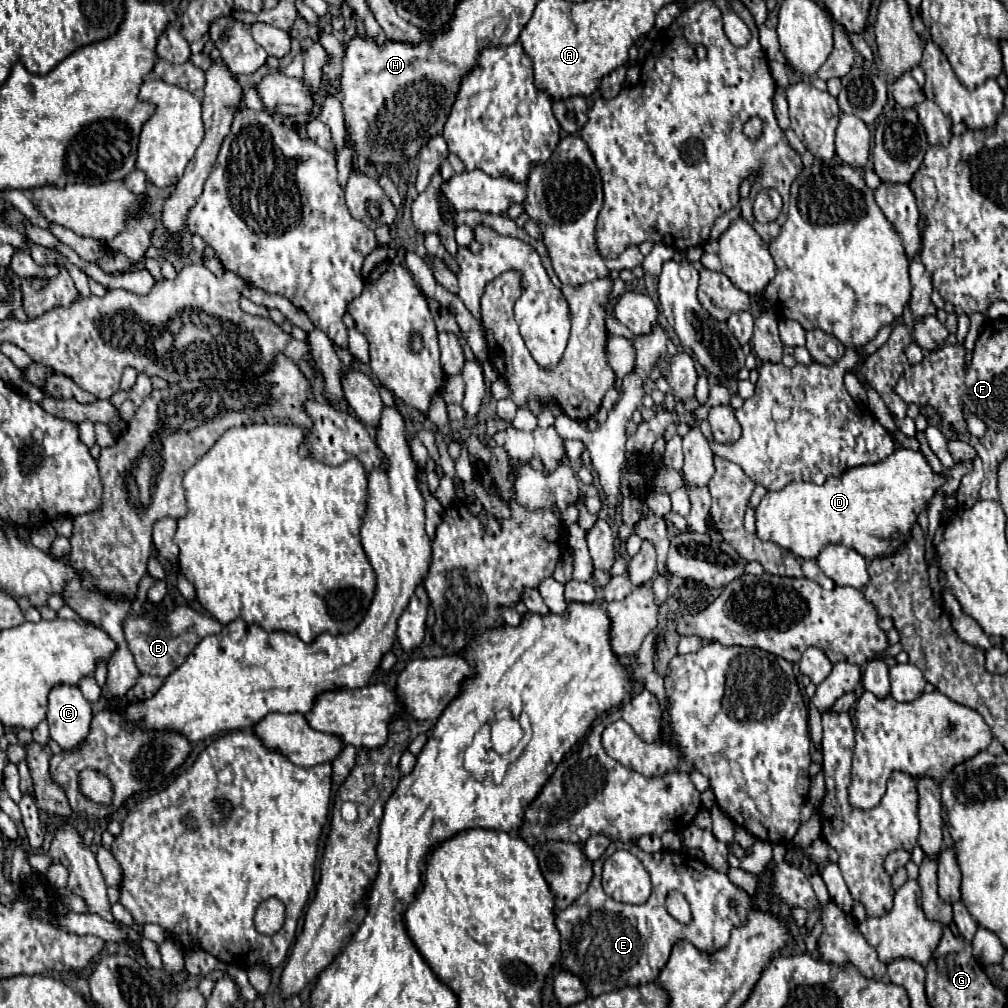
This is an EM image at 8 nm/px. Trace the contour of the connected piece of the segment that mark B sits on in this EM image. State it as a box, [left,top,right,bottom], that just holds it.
[124,606,224,678]

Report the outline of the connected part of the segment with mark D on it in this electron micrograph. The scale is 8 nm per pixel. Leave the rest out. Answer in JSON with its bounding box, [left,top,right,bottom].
[756,448,944,560]

